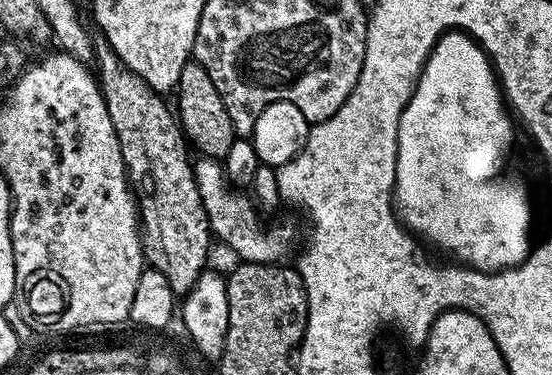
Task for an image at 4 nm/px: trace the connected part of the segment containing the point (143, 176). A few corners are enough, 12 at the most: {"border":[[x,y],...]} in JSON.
{"border":[[95,40],[143,258],[186,296],[211,227],[164,97]]}

